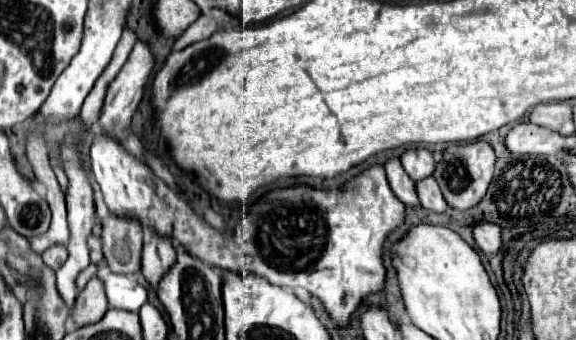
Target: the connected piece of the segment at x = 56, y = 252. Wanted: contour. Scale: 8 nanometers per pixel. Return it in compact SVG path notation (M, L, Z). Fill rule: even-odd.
M51 246L49 250L45 250L43 260L47 266L51 266L53 270L59 270L63 266L63 262L67 260L67 248L65 246Z

